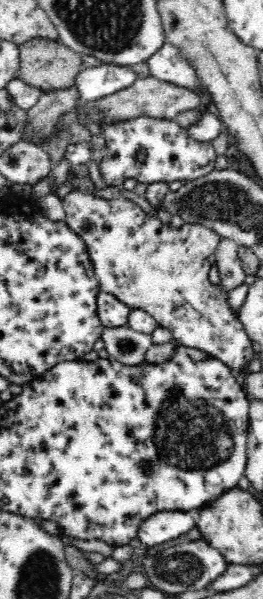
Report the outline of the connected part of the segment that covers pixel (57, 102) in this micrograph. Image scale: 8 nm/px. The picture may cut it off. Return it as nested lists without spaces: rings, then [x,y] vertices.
[[[75,85],[64,89],[42,90],[38,103],[27,110],[23,141],[45,147],[62,115],[73,111],[80,102],[81,98]]]

